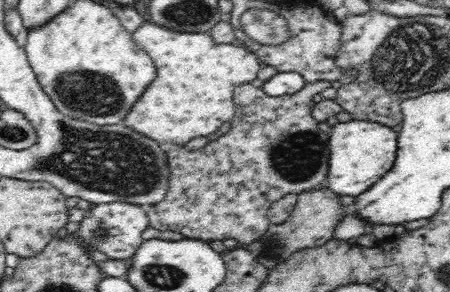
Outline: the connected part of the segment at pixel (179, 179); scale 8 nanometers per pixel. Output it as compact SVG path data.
M318 81L315 83L305 83L305 85L291 95L284 95L279 97L272 97L266 95L261 87L258 87L258 98L250 100L250 96L242 96L242 86L236 88L234 92L234 102L236 102L236 114L234 114L234 120L232 120L232 128L228 134L222 134L215 141L210 141L204 147L193 150L188 149L184 145L180 145L177 148L167 151L166 160L167 165L170 167L170 182L167 182L166 196L164 200L156 202L151 206L146 207L147 216L150 222L149 227L154 228L160 232L180 232L185 238L198 238L202 241L212 241L212 240L226 240L234 239L238 240L238 243L252 243L256 240L260 240L264 234L266 234L269 228L269 223L267 221L267 210L271 207L272 203L280 200L283 196L287 194L297 194L306 191L318 190L322 184L322 181L326 178L327 172L329 170L329 134L322 131L318 124L320 123L311 115L310 102L314 94L320 94L322 90L326 90L328 86L331 86L330 81Z

